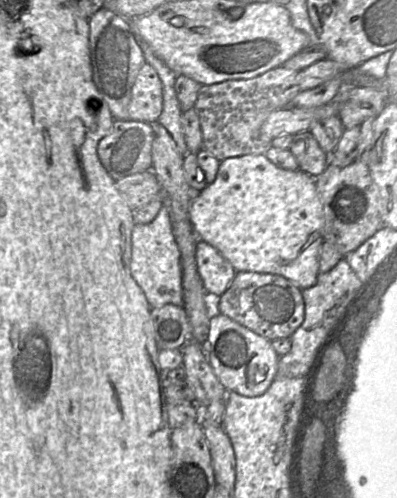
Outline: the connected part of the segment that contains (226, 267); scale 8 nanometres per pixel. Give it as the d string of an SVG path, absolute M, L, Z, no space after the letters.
M201 239L196 243L196 264L206 292L217 296L227 290L237 272L216 248Z

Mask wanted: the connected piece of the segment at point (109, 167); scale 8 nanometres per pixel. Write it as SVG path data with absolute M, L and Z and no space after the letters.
M114 119L111 132L98 143L97 154L108 174L115 180L152 169L152 142L154 132L151 123Z

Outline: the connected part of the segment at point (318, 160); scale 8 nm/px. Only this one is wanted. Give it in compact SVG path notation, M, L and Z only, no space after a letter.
M310 131L295 134L289 150L295 156L299 169L311 177L321 175L329 164L330 155L321 149Z

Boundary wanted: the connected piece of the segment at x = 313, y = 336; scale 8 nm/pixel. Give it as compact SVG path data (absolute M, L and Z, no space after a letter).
M342 258L329 272L319 273L314 286L302 289L305 305L304 320L290 336L290 351L279 358L277 377L296 378L307 376L309 368L315 365L322 348L327 344L326 340L361 285L362 282L347 260Z

